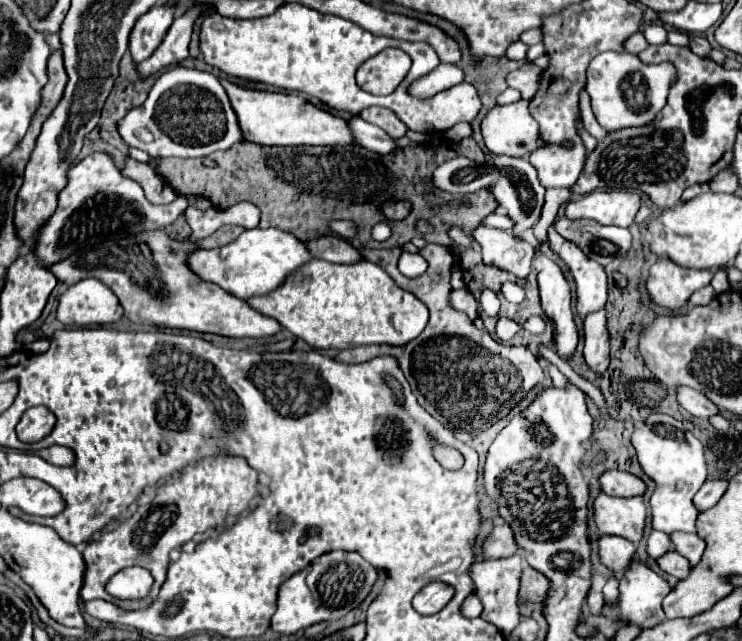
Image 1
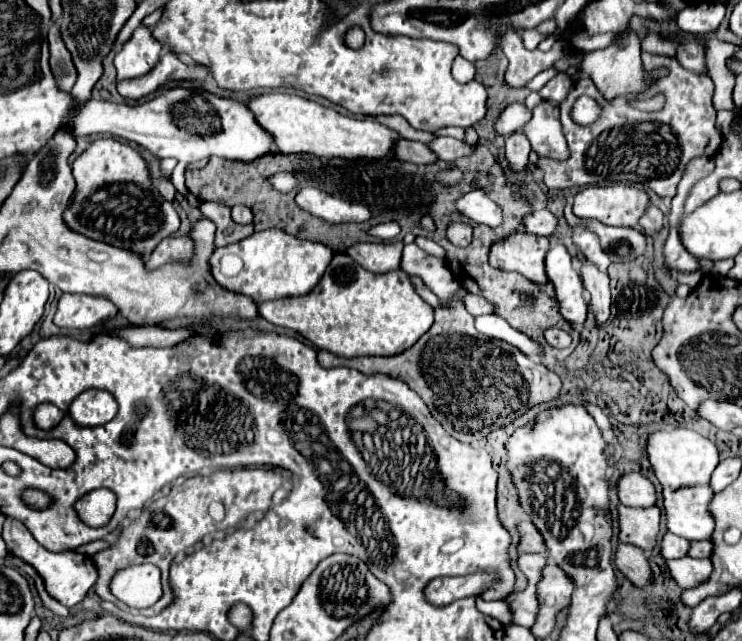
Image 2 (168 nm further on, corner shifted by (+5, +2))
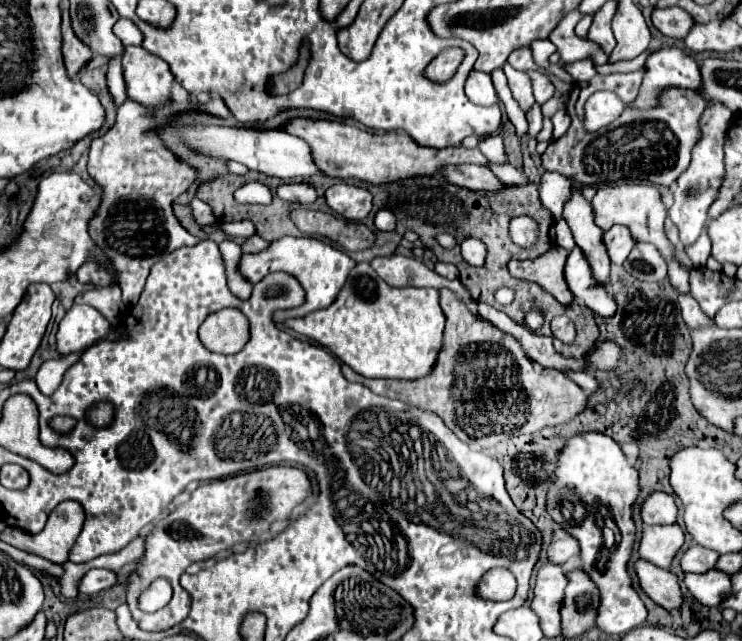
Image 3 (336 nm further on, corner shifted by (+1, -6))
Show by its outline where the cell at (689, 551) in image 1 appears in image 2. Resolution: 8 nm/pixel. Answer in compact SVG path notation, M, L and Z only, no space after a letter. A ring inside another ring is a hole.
M699 540L699 542L691 542L689 546L689 556L693 558L707 558L711 554L711 542L709 540Z

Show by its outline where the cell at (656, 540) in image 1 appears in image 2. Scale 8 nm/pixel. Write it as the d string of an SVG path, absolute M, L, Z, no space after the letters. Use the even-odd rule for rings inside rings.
M667 532L661 540L661 556L665 560L669 558L677 558L677 556L685 556L687 554L687 548L689 548L689 542L685 538L679 538L671 532Z

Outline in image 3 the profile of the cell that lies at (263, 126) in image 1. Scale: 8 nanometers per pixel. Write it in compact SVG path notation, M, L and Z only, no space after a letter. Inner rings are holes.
M291 120L285 126L287 132L303 138L311 148L313 156L317 156L317 164L321 164L321 170L331 178L355 178L369 184L385 184L385 182L397 182L413 176L435 176L441 166L453 164L481 164L487 166L489 160L479 150L469 148L421 148L413 142L407 134L397 132L365 132L355 126L329 122L329 120Z

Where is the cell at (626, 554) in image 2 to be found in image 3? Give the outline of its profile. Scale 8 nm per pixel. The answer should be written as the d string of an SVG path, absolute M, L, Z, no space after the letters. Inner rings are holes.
M645 560L635 562L635 572L639 576L641 588L647 592L647 596L653 602L657 602L669 612L681 608L683 594L681 594L681 586L675 574L671 574L669 570L661 570Z

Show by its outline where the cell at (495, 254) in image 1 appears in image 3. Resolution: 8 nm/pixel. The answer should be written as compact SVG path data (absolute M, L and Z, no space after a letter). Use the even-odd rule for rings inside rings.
M551 248L543 256L535 260L511 260L509 262L509 272L515 278L521 280L531 280L541 284L549 294L553 294L561 304L573 304L573 292L569 290L565 282L565 260L569 252L565 248Z

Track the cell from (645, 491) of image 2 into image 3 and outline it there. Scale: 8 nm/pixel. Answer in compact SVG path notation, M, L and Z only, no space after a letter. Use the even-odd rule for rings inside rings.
M653 492L641 508L645 524L677 524L677 504L671 494Z

